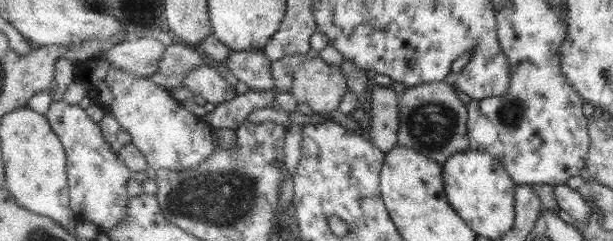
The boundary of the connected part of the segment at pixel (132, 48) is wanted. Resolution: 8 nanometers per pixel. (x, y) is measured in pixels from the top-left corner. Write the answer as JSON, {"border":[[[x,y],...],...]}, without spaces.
{"border":[[[129,38],[106,51],[104,57],[108,58],[115,65],[115,68],[120,68],[122,71],[132,75],[148,78],[159,72],[159,63],[164,57],[166,48],[167,46],[156,38]]]}

